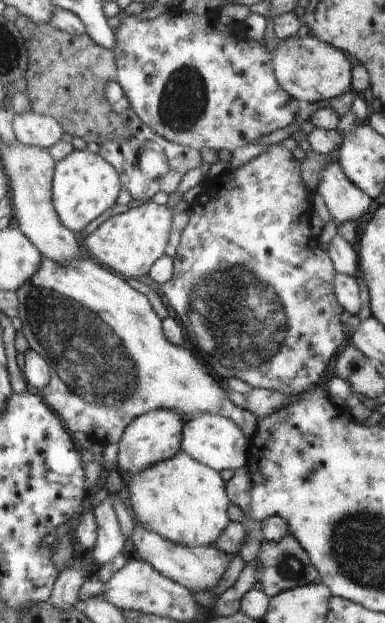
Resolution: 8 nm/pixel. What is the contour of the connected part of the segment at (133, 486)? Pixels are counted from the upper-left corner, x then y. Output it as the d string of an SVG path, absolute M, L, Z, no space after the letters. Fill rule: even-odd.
M178 451L174 457L128 476L124 495L135 520L146 531L154 531L178 545L214 546L216 539L231 523L227 513L230 501L219 473L192 459L184 451Z

